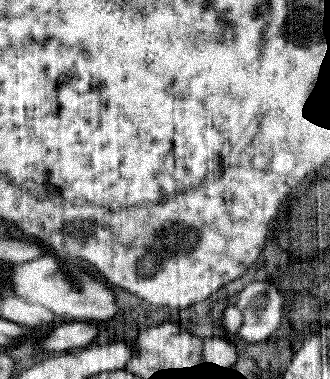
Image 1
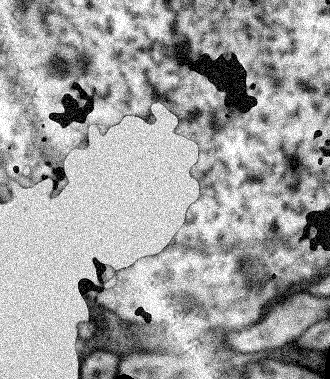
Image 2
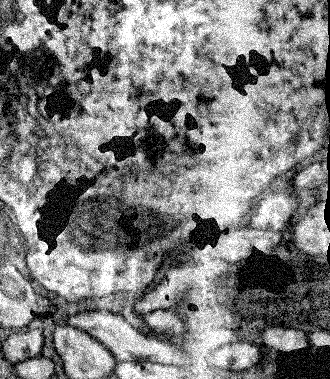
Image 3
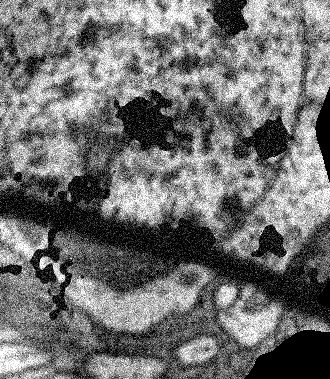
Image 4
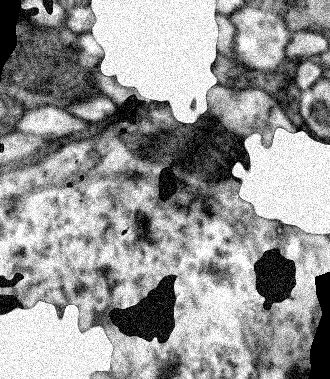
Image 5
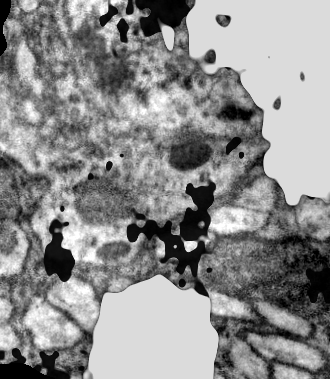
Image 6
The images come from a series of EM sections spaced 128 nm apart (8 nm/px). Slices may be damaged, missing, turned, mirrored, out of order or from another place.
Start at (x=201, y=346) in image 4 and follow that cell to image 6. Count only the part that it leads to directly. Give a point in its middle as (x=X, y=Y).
(x=2, y=338)

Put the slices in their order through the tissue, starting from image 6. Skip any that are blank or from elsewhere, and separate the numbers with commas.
6, 3, 5, 1, 2, 4

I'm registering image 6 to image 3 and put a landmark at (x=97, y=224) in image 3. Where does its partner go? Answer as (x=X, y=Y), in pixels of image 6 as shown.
(x=105, y=207)

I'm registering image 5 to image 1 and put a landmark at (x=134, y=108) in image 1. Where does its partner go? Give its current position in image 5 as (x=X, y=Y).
(x=153, y=264)

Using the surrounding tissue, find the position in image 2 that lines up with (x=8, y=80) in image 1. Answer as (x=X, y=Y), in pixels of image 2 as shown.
(x=306, y=111)

